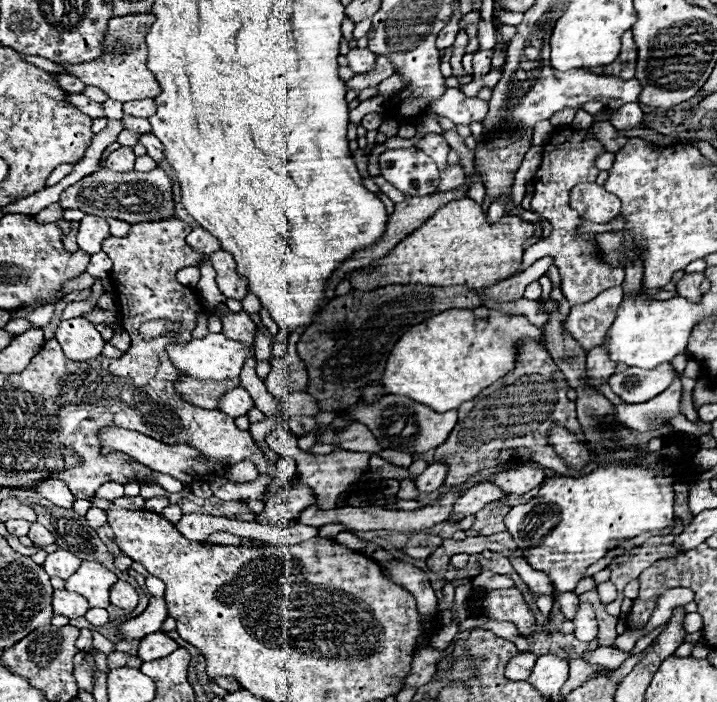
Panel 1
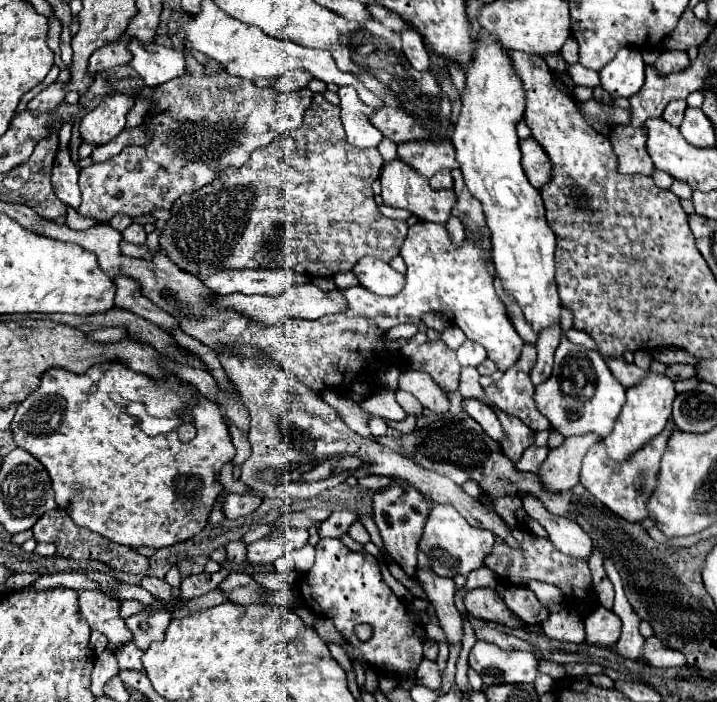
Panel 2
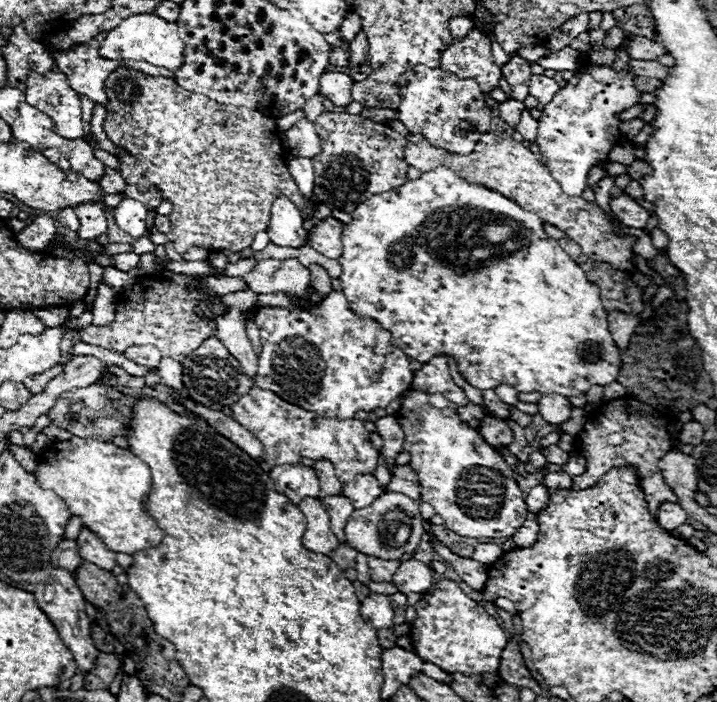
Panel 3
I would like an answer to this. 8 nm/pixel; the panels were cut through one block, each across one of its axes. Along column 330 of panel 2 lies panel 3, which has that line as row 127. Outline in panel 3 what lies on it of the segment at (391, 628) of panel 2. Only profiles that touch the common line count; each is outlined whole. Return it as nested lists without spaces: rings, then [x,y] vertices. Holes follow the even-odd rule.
[[[582,64],[574,70],[574,78],[568,80],[564,88],[560,88],[552,102],[546,104],[542,110],[542,118],[538,120],[538,146],[544,156],[544,166],[550,170],[554,180],[562,186],[568,196],[580,196],[588,188],[588,172],[594,164],[608,158],[608,152],[620,142],[620,124],[622,120],[618,114],[634,104],[640,102],[642,92],[634,86],[636,74],[632,70],[612,70],[612,66],[596,66],[596,64]]]

